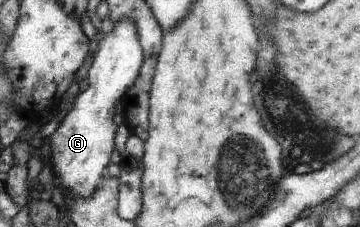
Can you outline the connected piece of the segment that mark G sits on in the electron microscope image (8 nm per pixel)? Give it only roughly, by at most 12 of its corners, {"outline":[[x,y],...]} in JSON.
{"outline":[[129,18],[98,36],[89,88],[49,138],[54,174],[89,198],[115,151],[116,102],[143,62]]}

